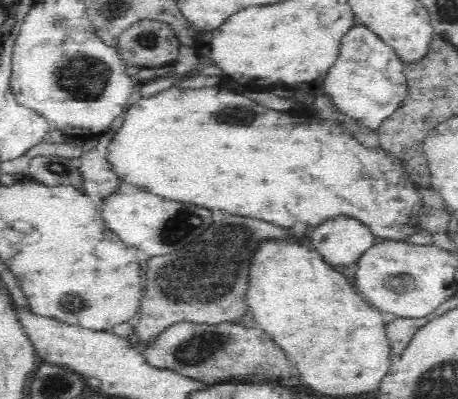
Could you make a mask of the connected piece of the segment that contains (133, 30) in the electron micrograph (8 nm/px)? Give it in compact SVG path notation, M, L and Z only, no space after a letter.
M141 19L117 39L119 55L139 68L163 67L175 63L181 46L176 33L165 22Z

